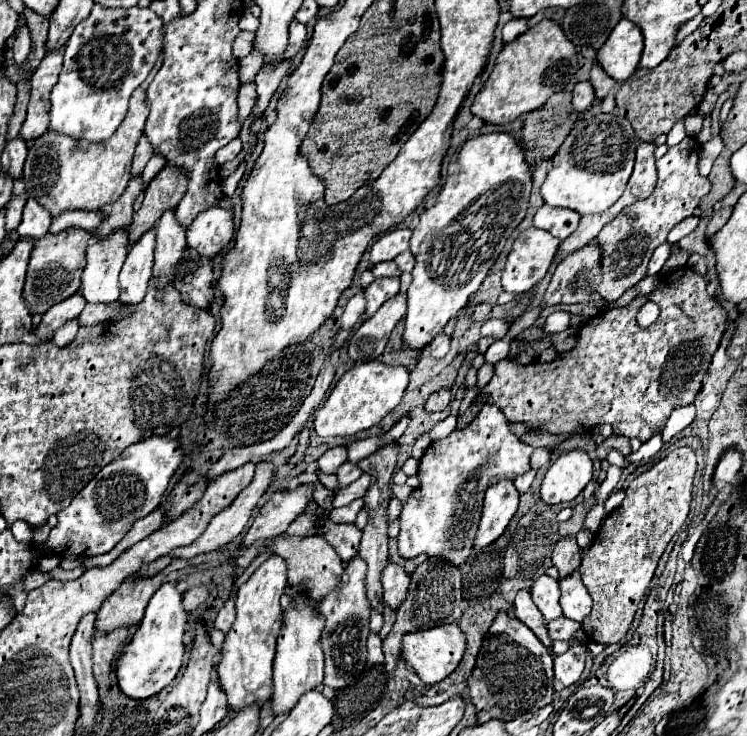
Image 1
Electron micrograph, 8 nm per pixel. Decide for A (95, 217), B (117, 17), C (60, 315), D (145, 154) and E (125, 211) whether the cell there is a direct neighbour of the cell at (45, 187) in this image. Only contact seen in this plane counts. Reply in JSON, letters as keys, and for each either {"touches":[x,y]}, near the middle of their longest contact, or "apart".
{"A":{"touches":[75,209]},"B":{"touches":[103,140]},"C":"apart","D":{"touches":[133,154]},"E":{"touches":[119,196]}}

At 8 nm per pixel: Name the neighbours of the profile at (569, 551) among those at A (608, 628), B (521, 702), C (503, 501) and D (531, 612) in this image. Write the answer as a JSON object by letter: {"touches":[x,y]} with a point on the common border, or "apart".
{"A":{"touches":[580,559]},"B":"apart","C":"apart","D":"apart"}

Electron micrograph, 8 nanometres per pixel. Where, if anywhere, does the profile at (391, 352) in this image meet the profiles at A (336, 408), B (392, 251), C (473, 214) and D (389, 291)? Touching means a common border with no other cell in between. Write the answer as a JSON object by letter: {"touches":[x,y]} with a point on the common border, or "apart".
{"A":{"touches":[395,364]},"B":"apart","C":{"touches":[406,342]},"D":"apart"}

